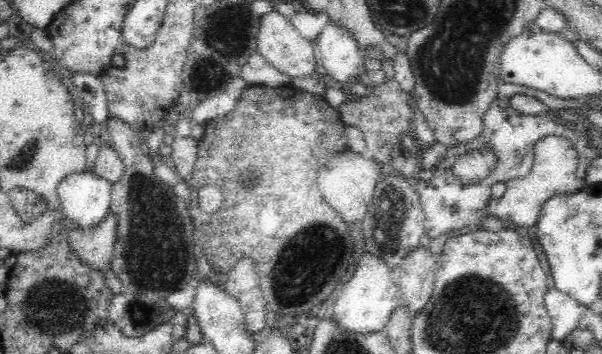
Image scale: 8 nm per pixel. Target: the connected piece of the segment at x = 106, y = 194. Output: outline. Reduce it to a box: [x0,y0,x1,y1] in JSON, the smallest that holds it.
[56,172,111,230]

